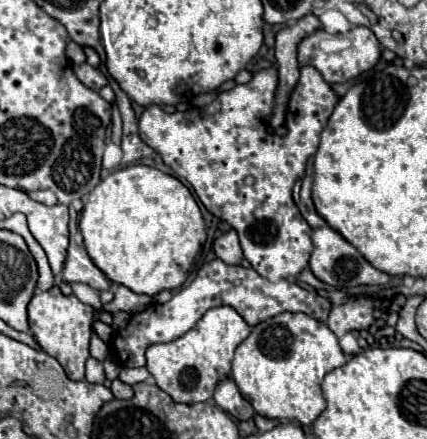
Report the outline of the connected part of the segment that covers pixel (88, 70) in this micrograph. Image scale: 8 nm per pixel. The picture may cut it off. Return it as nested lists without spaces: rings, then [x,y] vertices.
[[[77,64],[77,66],[75,66],[75,74],[77,74],[77,78],[79,78],[87,88],[91,88],[91,90],[101,90],[103,86],[109,84],[107,78],[105,78],[97,68],[93,68],[93,66],[89,66],[89,64]]]

